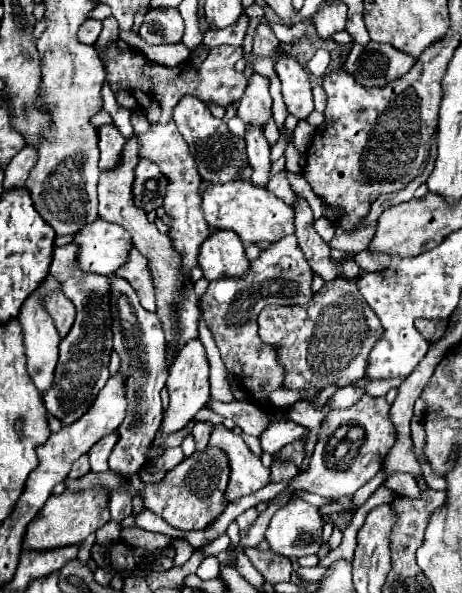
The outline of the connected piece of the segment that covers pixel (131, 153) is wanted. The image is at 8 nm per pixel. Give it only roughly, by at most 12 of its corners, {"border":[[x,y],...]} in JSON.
{"border":[[138,135],[100,173],[100,217],[148,259],[166,353],[198,339],[198,297],[170,235],[134,205]]}

